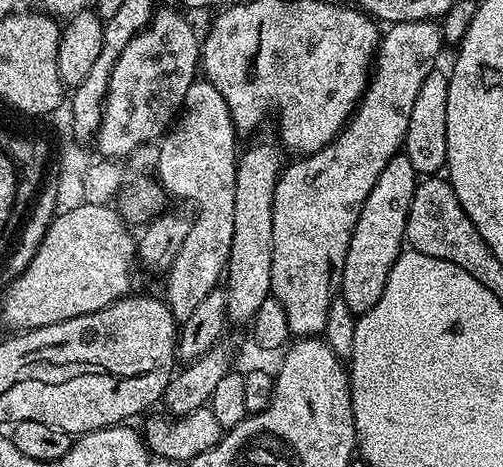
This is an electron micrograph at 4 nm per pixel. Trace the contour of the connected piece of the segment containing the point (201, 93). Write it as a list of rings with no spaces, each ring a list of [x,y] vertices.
[[[196,78],[188,86],[177,120],[159,143],[157,181],[169,195],[177,192],[196,202],[196,216],[191,219],[188,237],[165,275],[164,300],[180,324],[188,320],[209,292],[219,287],[230,260],[238,159],[236,137],[238,131],[220,92],[206,79]]]

